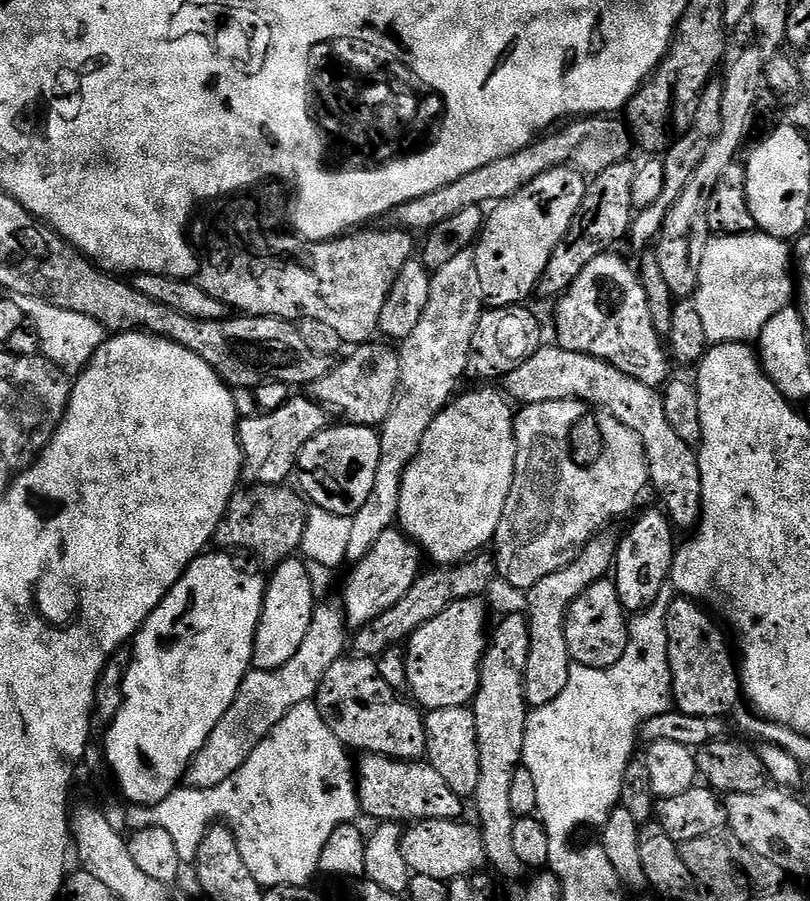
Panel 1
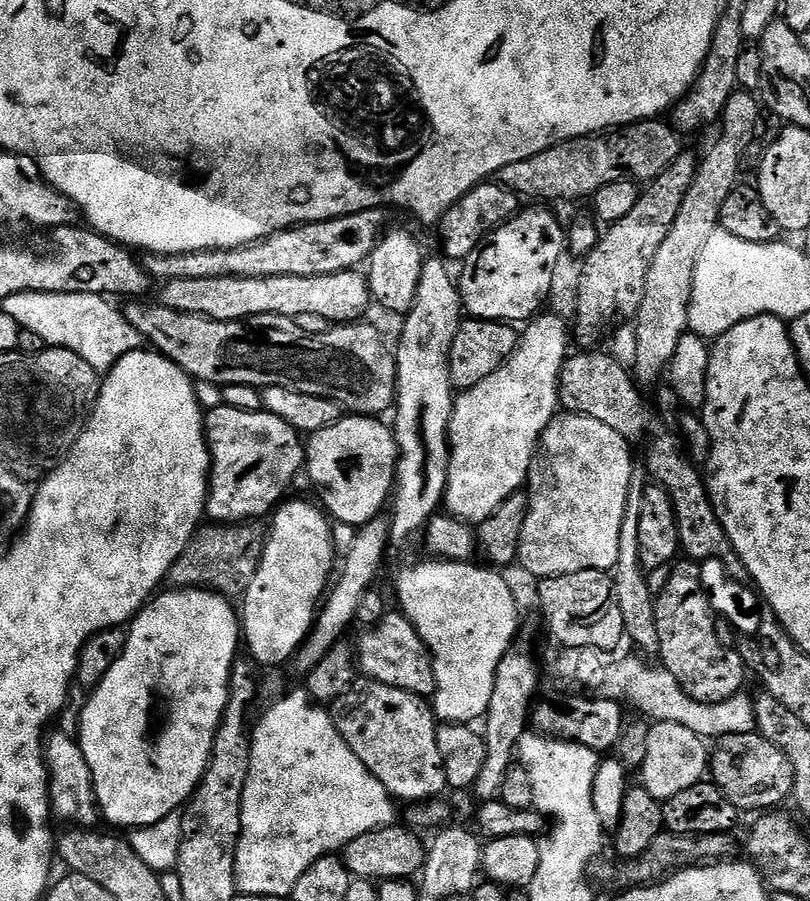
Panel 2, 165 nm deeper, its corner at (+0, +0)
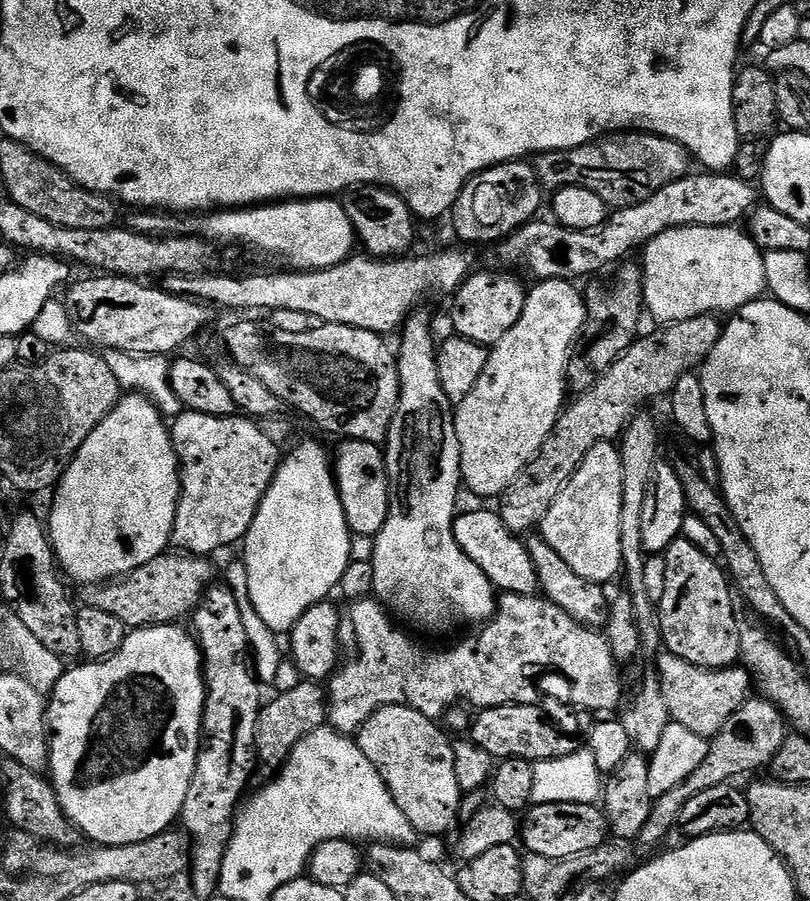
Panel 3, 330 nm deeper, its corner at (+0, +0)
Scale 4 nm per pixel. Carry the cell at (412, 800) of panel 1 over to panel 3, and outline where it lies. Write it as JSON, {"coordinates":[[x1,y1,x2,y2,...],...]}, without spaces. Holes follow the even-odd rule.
{"coordinates":[[550,802,549,804,533,803,527,809,528,821,522,824,522,844,531,855,542,858,574,858,574,854,586,854,598,846,609,843,610,829,603,807,582,802]]}

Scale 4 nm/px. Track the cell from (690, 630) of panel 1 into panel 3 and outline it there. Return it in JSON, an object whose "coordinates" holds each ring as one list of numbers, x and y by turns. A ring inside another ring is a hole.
{"coordinates":[[676,540,663,552,666,588,658,603,663,647,699,668,730,668,740,659,734,589,715,555,707,556,692,540]]}

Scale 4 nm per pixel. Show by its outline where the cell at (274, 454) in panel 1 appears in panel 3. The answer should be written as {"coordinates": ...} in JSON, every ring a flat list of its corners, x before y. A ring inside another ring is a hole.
{"coordinates":[[185,410,171,421,170,431,172,445,180,460,180,497,174,514,171,543,177,544,181,553,205,558,231,544,239,545,250,530,258,514,258,506,280,468,281,449,266,438,255,419,243,414,211,416]]}

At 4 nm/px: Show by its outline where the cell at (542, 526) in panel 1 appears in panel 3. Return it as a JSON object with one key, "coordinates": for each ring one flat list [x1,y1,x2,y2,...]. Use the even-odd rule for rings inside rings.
{"coordinates":[[601,442,586,454,582,466,578,466,570,482,566,482,562,494,554,498,554,506,550,506,550,514,546,514,538,532,578,578,607,585,608,580,619,577,622,572,621,522,622,458,615,443]]}

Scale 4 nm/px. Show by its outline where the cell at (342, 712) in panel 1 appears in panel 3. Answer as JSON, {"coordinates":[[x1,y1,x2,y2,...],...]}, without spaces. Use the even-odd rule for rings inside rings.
{"coordinates":[[386,704,360,727,358,743,386,782,398,810,421,837,444,836,461,819,462,793,454,768,453,741,437,721,410,706]]}

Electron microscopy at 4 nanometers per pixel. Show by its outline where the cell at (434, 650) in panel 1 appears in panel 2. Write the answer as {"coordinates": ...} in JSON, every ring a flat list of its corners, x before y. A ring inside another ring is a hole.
{"coordinates":[[399,610,385,611,383,618,371,630,364,630,354,640,356,663,359,671,369,680,377,680,386,686,406,690,415,696,430,698,436,693,432,653,418,638,414,626]]}

